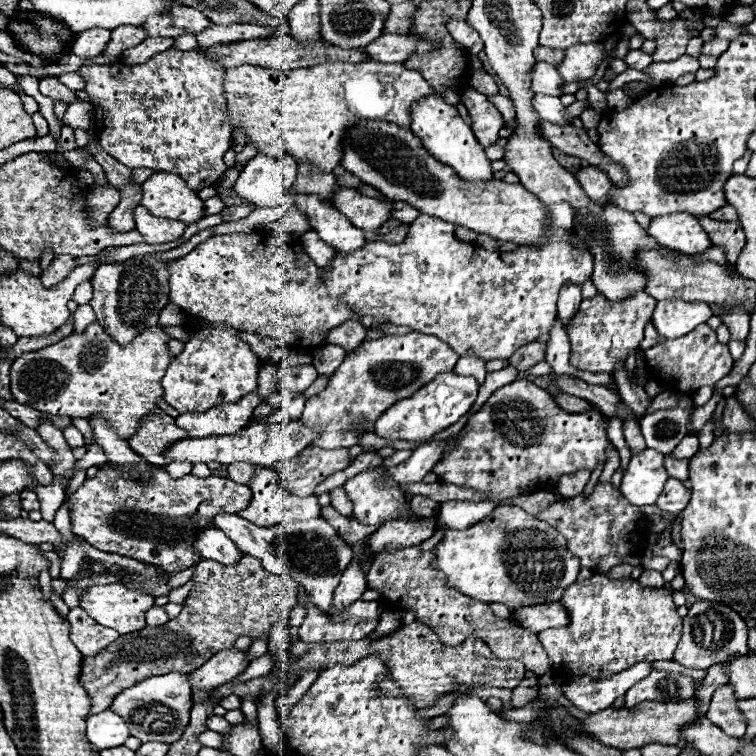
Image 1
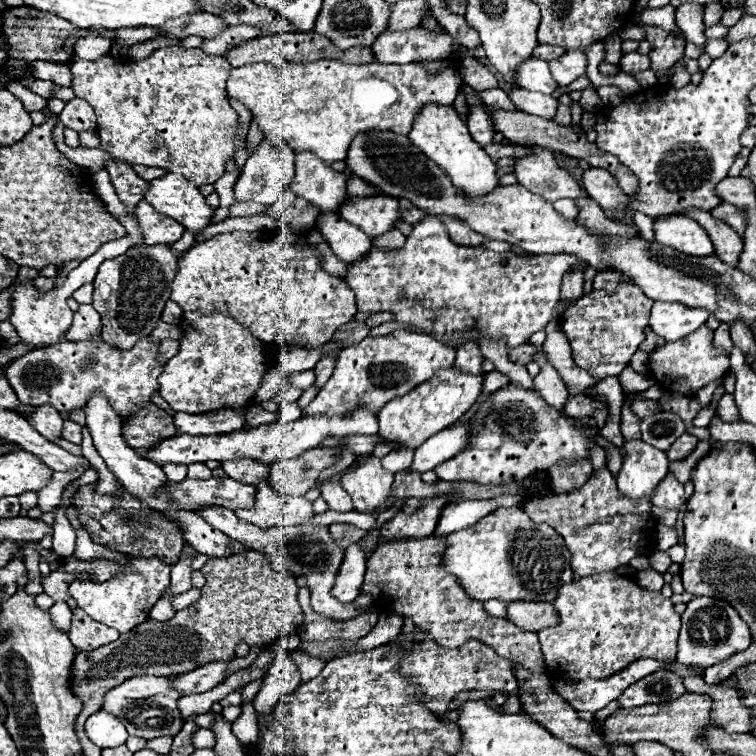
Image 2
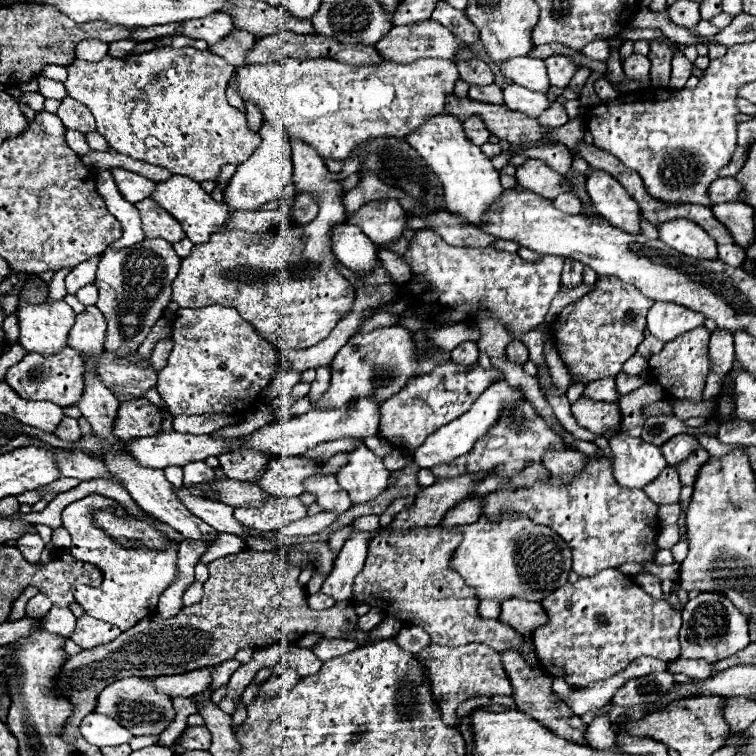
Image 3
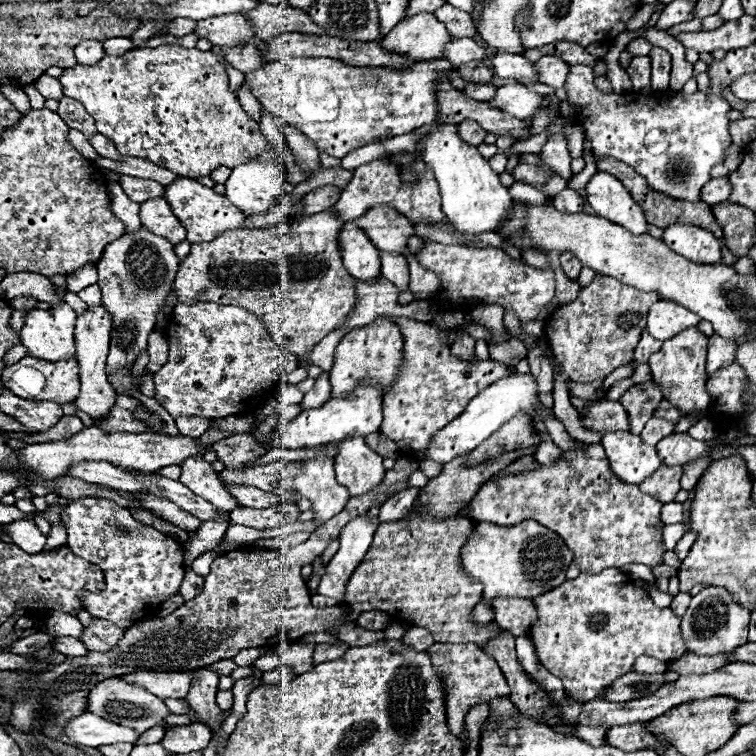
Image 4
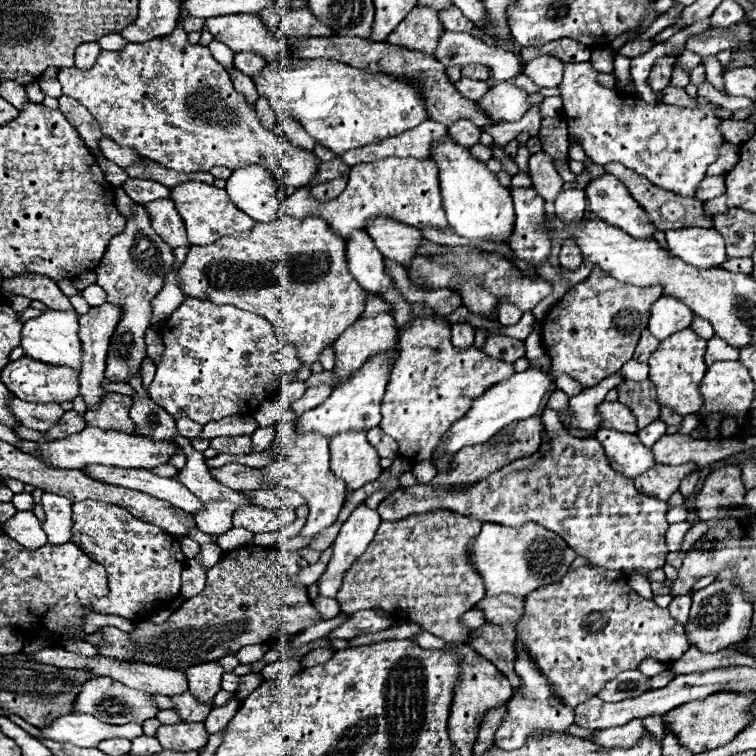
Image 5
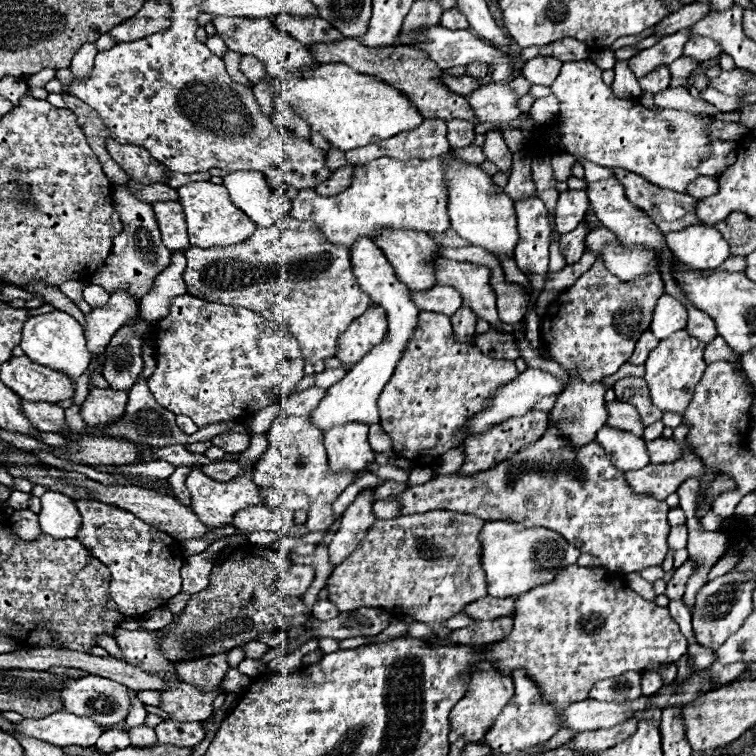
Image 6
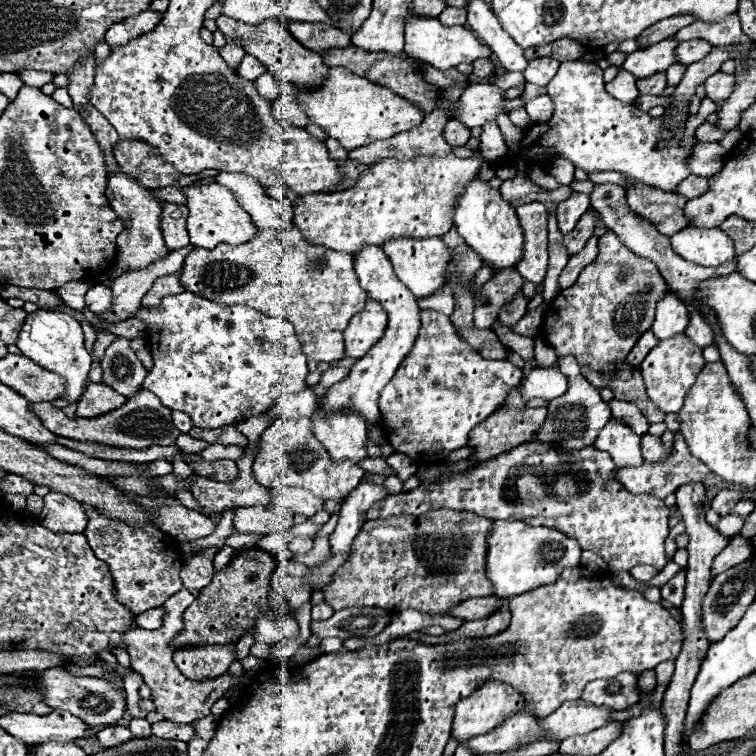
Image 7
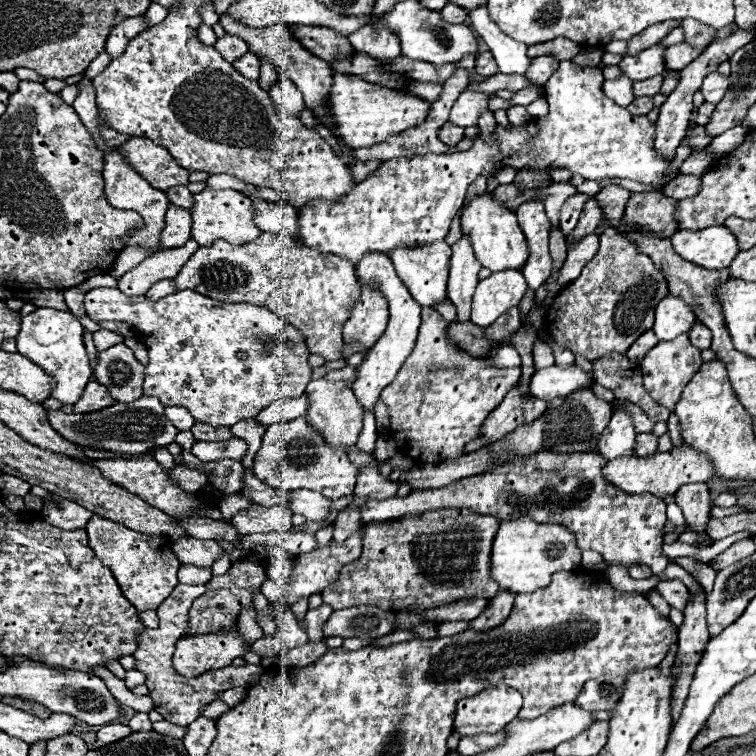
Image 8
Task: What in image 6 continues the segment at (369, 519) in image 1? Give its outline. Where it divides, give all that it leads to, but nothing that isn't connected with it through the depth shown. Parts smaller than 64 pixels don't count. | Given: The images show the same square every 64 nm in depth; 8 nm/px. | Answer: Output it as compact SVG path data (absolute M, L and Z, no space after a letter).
M346 424L334 426L324 432L324 444L328 450L328 460L332 472L352 472L356 478L370 472L374 460L374 450L368 444L366 424Z

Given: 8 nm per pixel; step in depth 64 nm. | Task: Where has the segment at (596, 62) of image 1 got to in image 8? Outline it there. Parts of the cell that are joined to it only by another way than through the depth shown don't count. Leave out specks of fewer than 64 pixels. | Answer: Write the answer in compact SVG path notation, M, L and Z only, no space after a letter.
M540 56L536 60L532 60L530 68L526 70L526 78L532 84L544 86L548 82L548 78L556 72L556 68L558 68L558 60L554 60L552 56Z

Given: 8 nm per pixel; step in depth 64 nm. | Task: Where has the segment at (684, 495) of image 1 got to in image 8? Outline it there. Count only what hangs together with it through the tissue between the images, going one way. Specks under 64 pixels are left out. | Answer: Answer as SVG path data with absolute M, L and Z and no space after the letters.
M688 444L672 448L670 452L658 452L650 458L640 458L640 456L632 456L632 458L618 458L618 460L610 460L604 466L604 476L608 482L612 482L616 488L628 492L628 494L642 494L642 492L650 492L658 498L664 496L672 496L676 494L676 490L684 484L690 482L708 482L712 478L716 478L712 464L708 462L706 456L698 454L696 450L692 450Z

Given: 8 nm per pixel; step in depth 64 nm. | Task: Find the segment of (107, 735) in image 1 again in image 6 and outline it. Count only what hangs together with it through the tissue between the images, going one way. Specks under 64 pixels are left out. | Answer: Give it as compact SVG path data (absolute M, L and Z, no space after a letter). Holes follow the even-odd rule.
M129 690L129 695L132 702L132 710L130 710L130 714L128 714L128 718L126 718L124 726L122 726L124 732L130 732L132 726L144 724L144 718L146 718L146 710L144 710L144 706L142 706L142 702L140 702L137 692ZM66 710L54 712L42 720L24 718L22 724L16 726L16 732L24 736L32 736L44 742L52 742L54 746L94 746L100 734L106 728L96 724L92 718L76 716Z

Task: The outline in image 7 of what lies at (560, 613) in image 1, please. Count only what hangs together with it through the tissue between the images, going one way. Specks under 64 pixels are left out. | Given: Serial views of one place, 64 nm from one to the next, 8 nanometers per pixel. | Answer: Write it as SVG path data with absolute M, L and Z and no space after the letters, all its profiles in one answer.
M496 596L470 598L470 600L462 602L460 606L452 608L448 614L458 616L468 622L468 620L476 620L476 618L488 618L488 614L492 614L492 610L500 610L500 606L504 606L504 600L496 598Z

